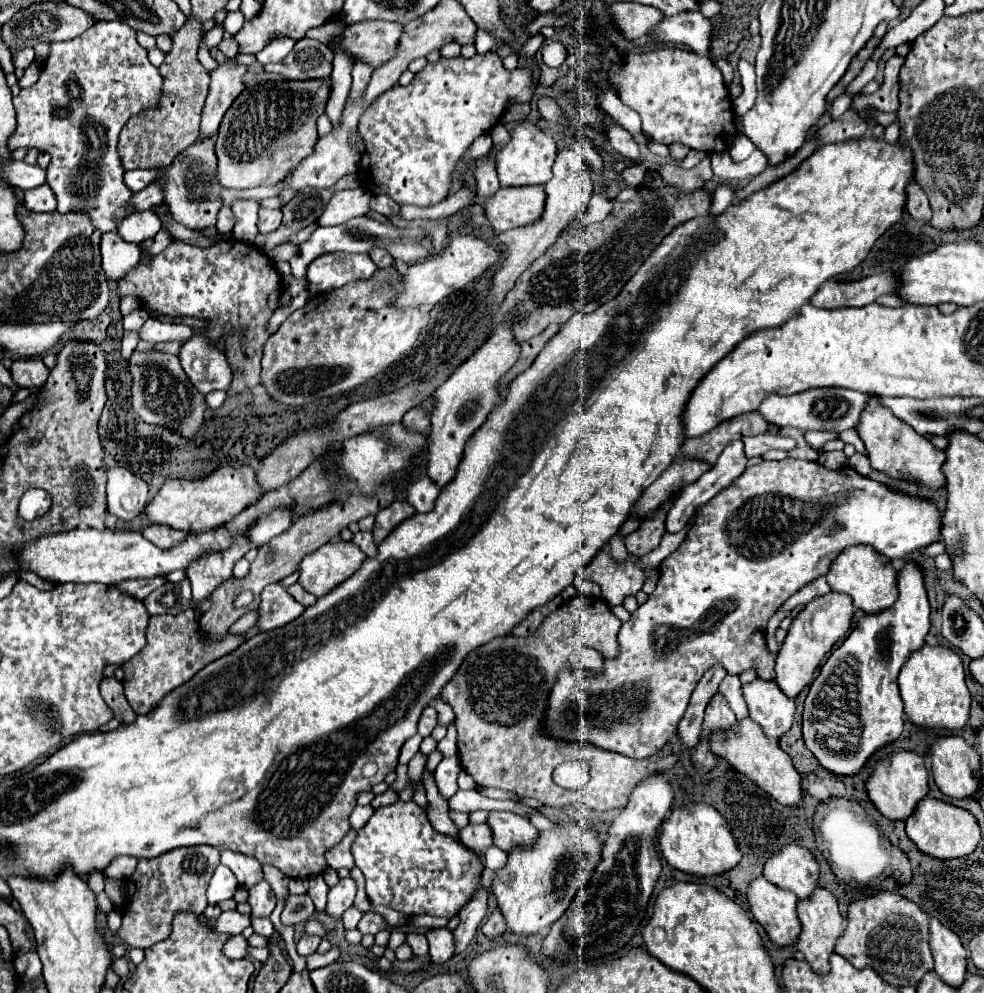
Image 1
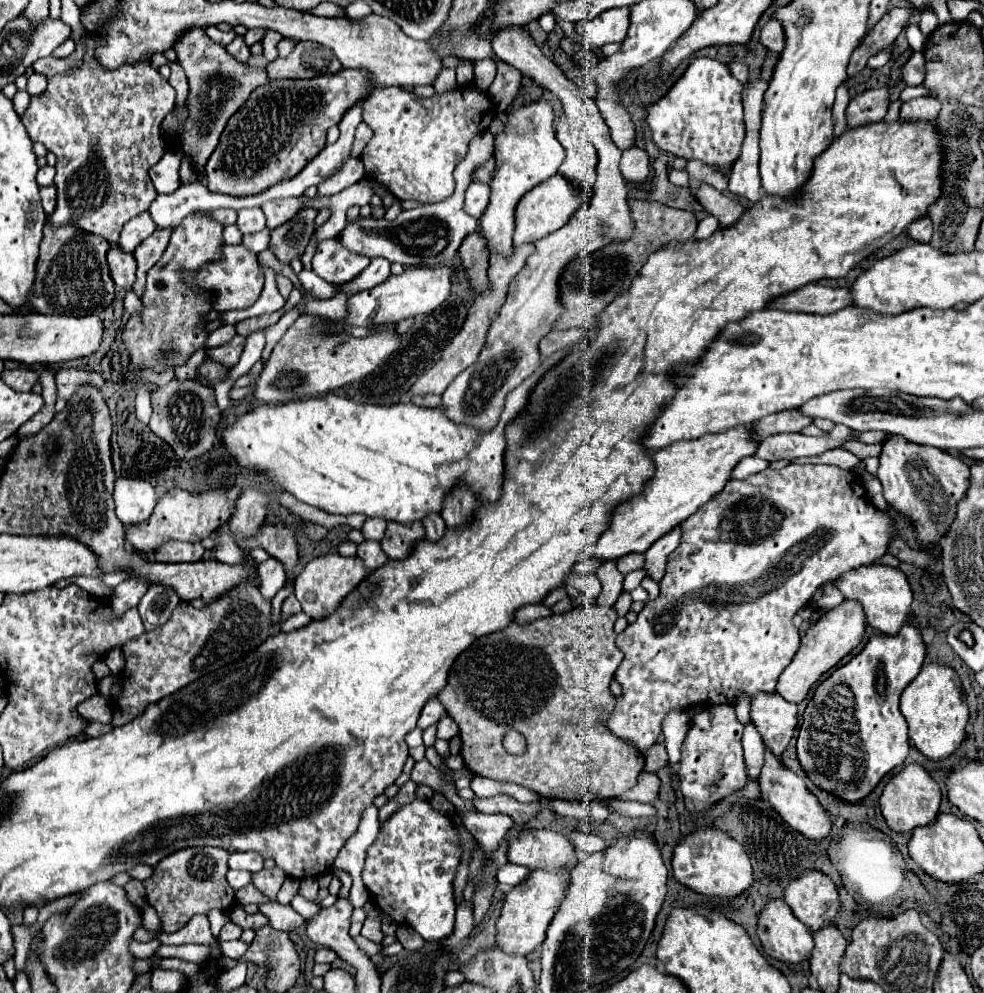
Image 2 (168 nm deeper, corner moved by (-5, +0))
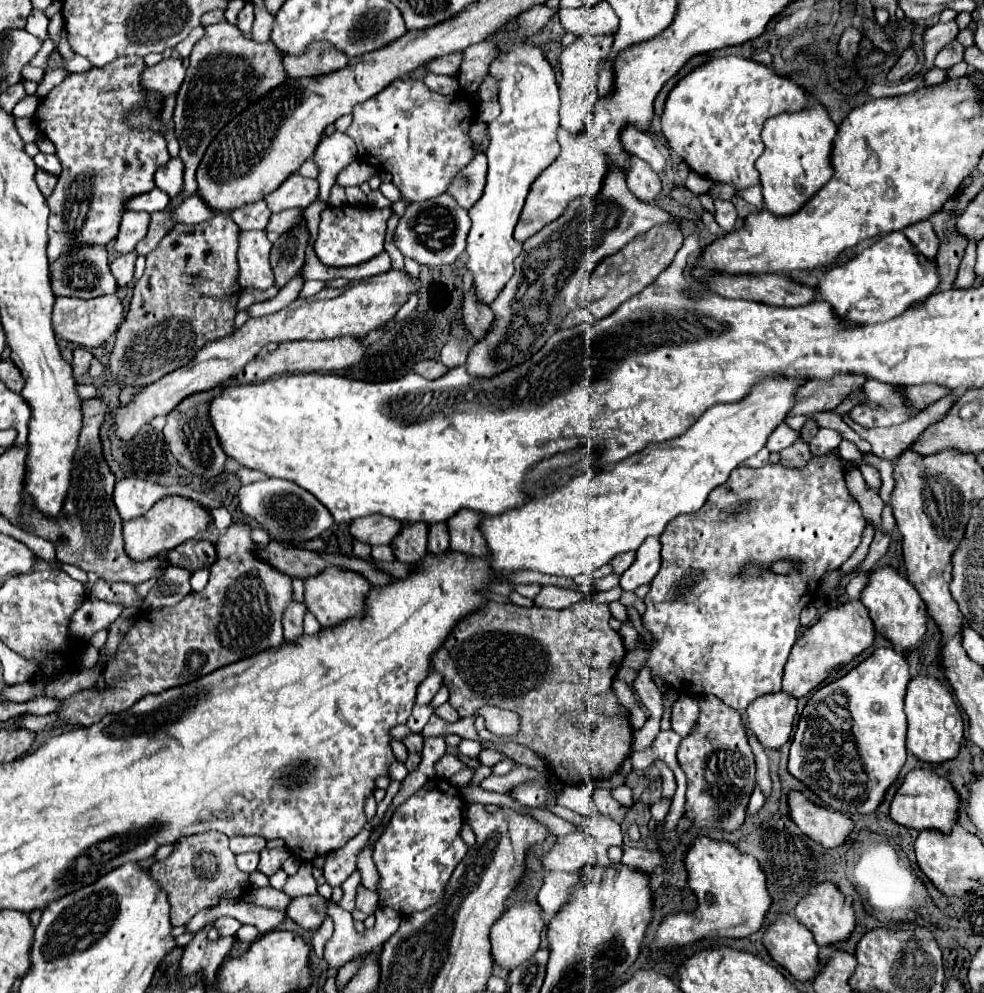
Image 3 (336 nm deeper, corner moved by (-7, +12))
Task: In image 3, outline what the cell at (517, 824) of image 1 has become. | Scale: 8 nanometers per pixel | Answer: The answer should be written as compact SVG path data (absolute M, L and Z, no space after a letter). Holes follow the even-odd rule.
M587 832L567 834L565 846L553 844L553 848L541 856L541 862L547 870L563 870L579 874L585 866L595 862L593 838Z

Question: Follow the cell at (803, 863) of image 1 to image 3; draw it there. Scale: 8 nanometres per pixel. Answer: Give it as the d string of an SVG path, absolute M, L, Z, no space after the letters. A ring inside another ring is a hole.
M819 882L819 884L811 886L809 892L795 906L795 916L805 928L811 930L811 934L815 936L815 942L819 946L837 944L841 940L847 940L855 928L855 916L853 916L851 902L845 900L843 892L833 882Z

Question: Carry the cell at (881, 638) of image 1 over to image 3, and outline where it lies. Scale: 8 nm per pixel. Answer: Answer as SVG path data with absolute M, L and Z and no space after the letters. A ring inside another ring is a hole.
M881 646L859 666L821 686L809 698L791 744L789 772L819 794L823 806L843 814L869 814L879 806L885 790L897 780L907 760L907 720L903 712L903 698L909 678L907 654L893 646Z

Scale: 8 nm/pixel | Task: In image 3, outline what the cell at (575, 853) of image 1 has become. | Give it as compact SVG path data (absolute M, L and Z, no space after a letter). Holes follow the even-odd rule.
M529 900L527 904L511 904L509 910L501 914L501 918L491 926L491 948L493 948L493 960L501 964L505 970L515 968L517 964L531 958L539 948L539 934L545 926L543 920L543 908L537 900Z

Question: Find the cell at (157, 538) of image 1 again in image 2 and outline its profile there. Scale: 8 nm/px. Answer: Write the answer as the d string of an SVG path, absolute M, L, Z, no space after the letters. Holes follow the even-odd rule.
M167 542L155 552L157 562L199 562L205 558L205 548L197 544L187 542Z

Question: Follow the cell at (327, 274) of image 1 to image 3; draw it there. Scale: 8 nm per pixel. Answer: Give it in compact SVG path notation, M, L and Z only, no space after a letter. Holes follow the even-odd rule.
M343 206L343 208L325 208L319 222L319 238L315 242L317 258L331 268L357 266L369 258L383 252L385 224L391 216L391 208L373 208L373 206Z

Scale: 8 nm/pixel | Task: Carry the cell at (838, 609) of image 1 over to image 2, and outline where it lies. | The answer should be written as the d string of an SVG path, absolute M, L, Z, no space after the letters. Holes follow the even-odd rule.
M845 600L833 610L825 612L807 632L807 636L801 638L801 648L795 654L793 662L781 672L777 682L777 694L781 694L787 702L803 702L807 694L811 692L813 684L821 680L821 676L829 670L833 670L849 652L853 652L865 634L865 614L857 600Z

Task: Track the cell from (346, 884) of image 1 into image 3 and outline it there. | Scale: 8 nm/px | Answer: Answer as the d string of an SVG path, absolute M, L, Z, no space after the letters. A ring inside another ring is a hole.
M321 894L299 896L299 898L291 900L291 904L287 908L287 916L305 930L317 930L327 918L329 904L333 904L333 902L323 898Z

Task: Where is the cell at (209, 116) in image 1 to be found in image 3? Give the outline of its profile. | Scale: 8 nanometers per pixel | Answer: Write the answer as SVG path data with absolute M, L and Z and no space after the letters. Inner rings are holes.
M245 4L245 8L239 12L239 18L237 18L237 24L235 24L243 34L249 34L251 32L251 26L253 26L253 4Z

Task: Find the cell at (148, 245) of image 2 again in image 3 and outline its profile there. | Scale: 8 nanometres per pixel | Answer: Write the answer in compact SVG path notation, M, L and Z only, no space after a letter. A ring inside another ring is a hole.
M219 22L205 26L203 38L193 46L187 66L187 76L183 80L183 86L177 94L177 106L173 112L175 120L175 134L181 146L181 160L185 164L185 188L179 198L173 198L167 206L167 210L159 210L151 214L149 232L140 240L135 251L138 256L147 256L155 246L161 242L167 232L173 230L175 220L171 218L171 210L179 206L185 198L193 196L197 192L195 172L199 168L199 162L211 144L211 140L219 134L219 130L237 114L241 114L251 102L265 96L269 90L279 86L287 74L281 66L281 52L279 48L269 42L255 42L245 38L237 26L229 22Z

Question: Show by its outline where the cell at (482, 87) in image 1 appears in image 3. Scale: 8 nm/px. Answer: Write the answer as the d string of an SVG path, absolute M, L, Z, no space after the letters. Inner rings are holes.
M395 80L377 96L353 108L353 122L347 128L347 134L357 144L359 160L375 166L377 170L383 168L389 172L393 176L393 184L401 190L407 202L423 202L443 194L451 184L451 178L455 178L455 174L459 174L459 170L463 170L463 166L475 158L469 130L477 120L477 110L479 102L473 98L473 94L455 92L443 96L431 92L421 80Z

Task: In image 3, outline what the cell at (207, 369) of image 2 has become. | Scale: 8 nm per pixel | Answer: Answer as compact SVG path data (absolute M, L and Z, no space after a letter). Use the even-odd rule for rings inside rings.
M389 270L359 282L349 282L343 288L323 288L319 294L311 298L297 298L287 308L273 312L261 318L249 318L239 330L233 334L207 342L195 358L187 364L177 368L175 372L163 376L161 380L145 386L131 404L119 406L115 410L115 432L121 440L131 440L139 428L149 424L159 414L169 414L185 396L193 392L211 390L215 386L225 384L227 380L235 378L239 370L247 362L251 362L259 348L269 342L287 342L287 340L323 340L323 338L339 338L339 336L357 336L365 338L369 330L381 328L389 322L395 312L407 302L407 298L417 292L419 280L407 274L405 270Z

